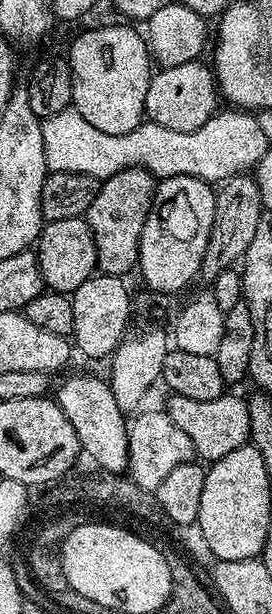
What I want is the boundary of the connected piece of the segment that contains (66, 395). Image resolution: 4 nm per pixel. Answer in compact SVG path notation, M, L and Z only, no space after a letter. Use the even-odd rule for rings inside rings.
M69 376L58 386L55 399L63 414L67 414L67 422L71 422L75 429L82 453L86 457L89 455L102 468L98 468L102 473L124 473L129 466L129 424L126 413L119 410L119 402L115 402L115 394L109 389L108 383L97 376Z

